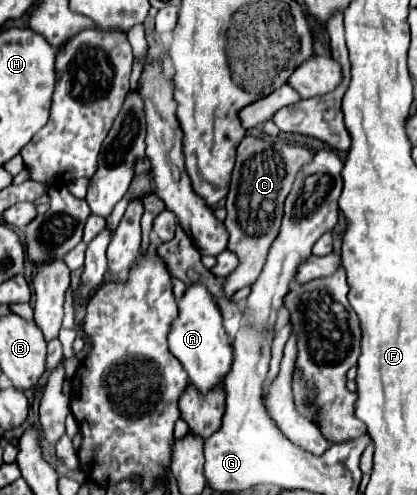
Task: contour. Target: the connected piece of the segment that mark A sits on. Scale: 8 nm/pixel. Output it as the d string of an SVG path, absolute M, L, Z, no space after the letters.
M204 284L186 286L184 296L178 300L178 316L168 332L168 350L180 360L190 376L190 384L194 384L200 392L212 390L230 372L232 346L222 326L222 312Z

